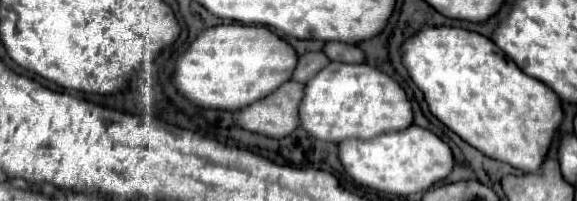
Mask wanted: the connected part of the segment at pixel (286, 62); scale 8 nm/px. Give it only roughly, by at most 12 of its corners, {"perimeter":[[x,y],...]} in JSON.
{"perimeter":[[264,26],[202,30],[172,84],[240,110],[290,80],[296,52]]}

